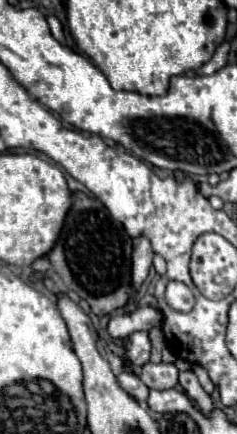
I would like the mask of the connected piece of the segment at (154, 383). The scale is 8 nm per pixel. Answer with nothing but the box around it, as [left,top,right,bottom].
[140,363,178,389]

